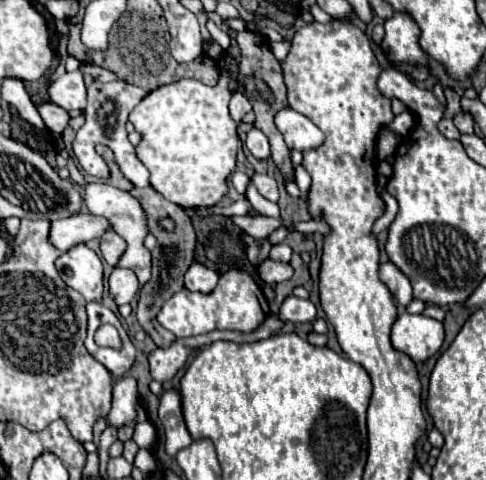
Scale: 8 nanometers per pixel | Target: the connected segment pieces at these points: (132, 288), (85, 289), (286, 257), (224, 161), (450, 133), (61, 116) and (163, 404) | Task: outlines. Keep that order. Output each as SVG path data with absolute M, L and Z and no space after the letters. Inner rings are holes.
M126 268L112 270L112 274L108 278L108 292L110 292L110 298L118 306L132 302L138 288L140 288L140 284L138 284L138 278L132 270L126 270Z
M76 244L56 258L60 278L86 300L102 298L102 262L86 244Z
M272 246L270 260L276 260L276 262L290 262L290 258L292 258L292 248L290 248L290 246Z
M222 72L214 88L202 86L198 80L178 80L160 86L130 112L128 120L142 136L136 156L150 170L152 188L166 200L182 208L208 208L228 194L228 176L235 169L238 150L238 125L228 114L228 102L228 74ZM182 186L198 188L182 192Z
M442 118L442 120L438 122L438 130L440 130L446 138L458 138L458 136L460 136L460 132L456 130L456 126L452 124L450 118Z
M38 102L36 104L36 110L38 114L42 116L42 120L46 122L46 126L54 132L54 134L62 134L62 130L66 128L70 116L64 108L56 106L54 102Z
M168 390L160 398L160 408L158 408L158 418L164 426L166 442L164 450L168 456L176 456L182 448L192 444L192 436L186 430L184 418L182 418L182 408L180 408L180 394L174 390Z

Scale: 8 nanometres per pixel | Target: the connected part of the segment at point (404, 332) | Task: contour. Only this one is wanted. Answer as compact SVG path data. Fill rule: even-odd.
M404 312L392 326L392 346L398 352L408 354L416 364L426 362L430 356L434 356L440 350L442 340L442 322L422 314Z

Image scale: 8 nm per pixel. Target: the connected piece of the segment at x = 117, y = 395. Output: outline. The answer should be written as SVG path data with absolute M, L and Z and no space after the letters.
M124 376L112 390L112 410L106 417L107 423L120 428L133 422L136 419L136 402L136 380L132 376Z

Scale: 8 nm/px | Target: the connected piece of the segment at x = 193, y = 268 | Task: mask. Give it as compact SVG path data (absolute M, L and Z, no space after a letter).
M192 262L184 274L184 286L192 292L208 294L208 292L212 292L216 282L218 282L218 272L210 270L198 262Z

